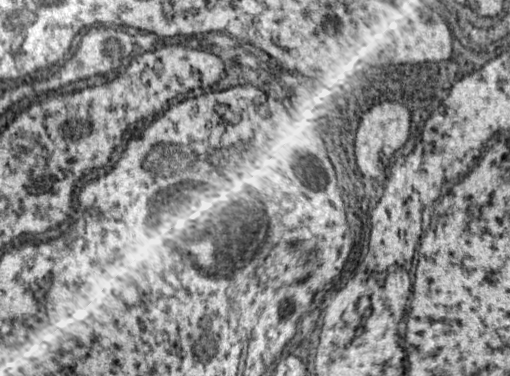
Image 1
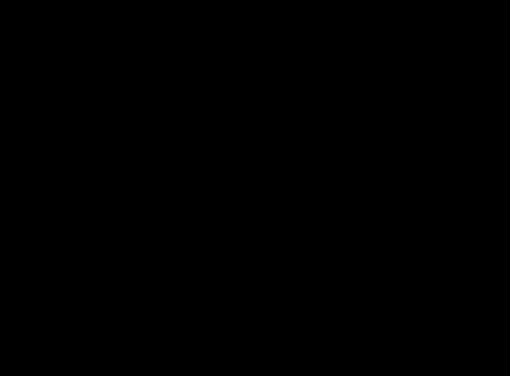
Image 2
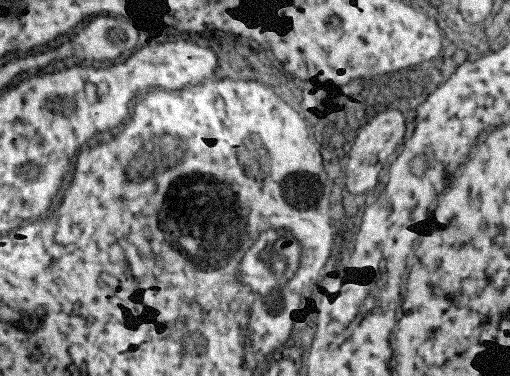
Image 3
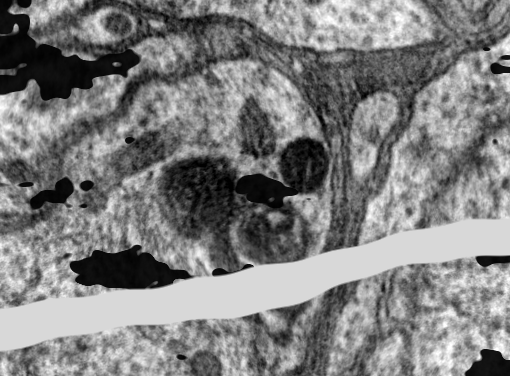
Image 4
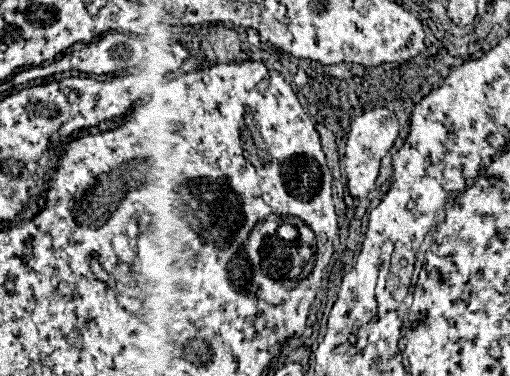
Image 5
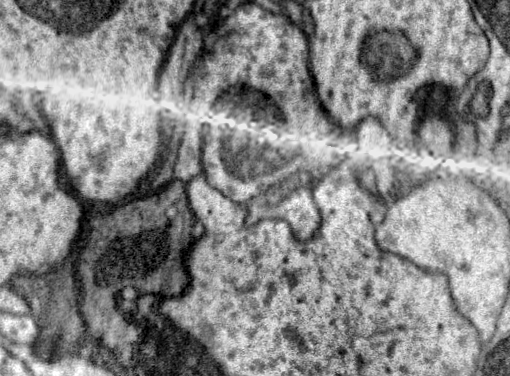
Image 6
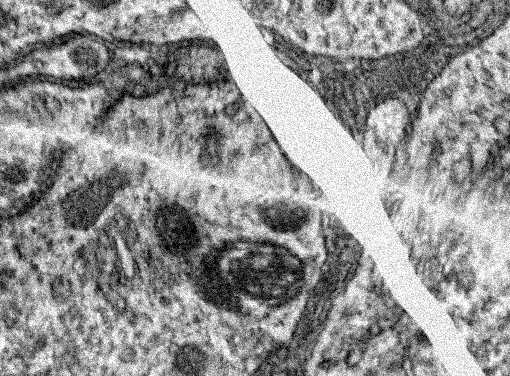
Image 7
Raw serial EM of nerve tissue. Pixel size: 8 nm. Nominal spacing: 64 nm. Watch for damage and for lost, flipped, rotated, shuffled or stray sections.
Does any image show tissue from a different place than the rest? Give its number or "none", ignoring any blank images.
6

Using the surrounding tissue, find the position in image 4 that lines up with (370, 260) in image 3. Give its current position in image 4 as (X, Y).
(374, 283)

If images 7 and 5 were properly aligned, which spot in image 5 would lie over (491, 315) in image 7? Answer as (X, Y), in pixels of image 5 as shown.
(469, 311)

